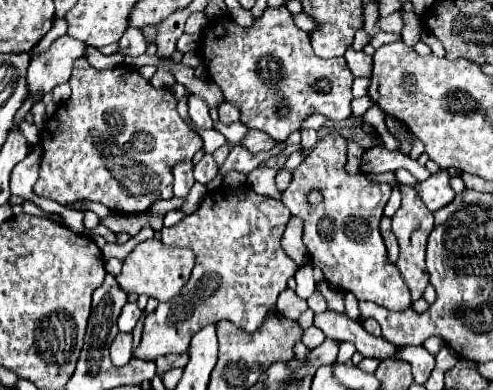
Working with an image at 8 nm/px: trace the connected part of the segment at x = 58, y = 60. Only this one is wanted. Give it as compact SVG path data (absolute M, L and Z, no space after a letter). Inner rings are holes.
M59 37L51 49L35 59L31 59L31 65L27 69L27 89L29 97L45 95L55 85L67 83L71 77L73 61L85 53L85 45L81 41L75 41L73 37Z

